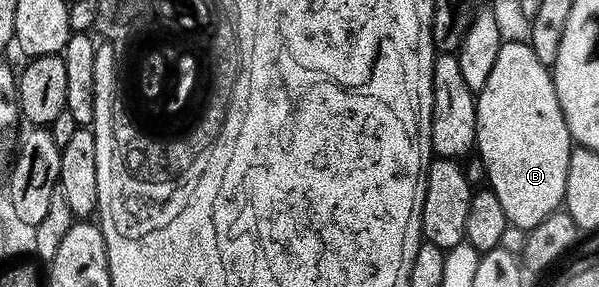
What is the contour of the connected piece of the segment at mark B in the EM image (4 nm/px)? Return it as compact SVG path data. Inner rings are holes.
M508 39L497 50L493 71L475 101L477 110L477 154L484 162L489 189L497 196L505 212L508 225L530 230L539 225L550 212L560 211L565 194L565 178L569 170L569 158L573 141L561 110L561 102L555 93L553 72L548 65L533 54L530 43Z

